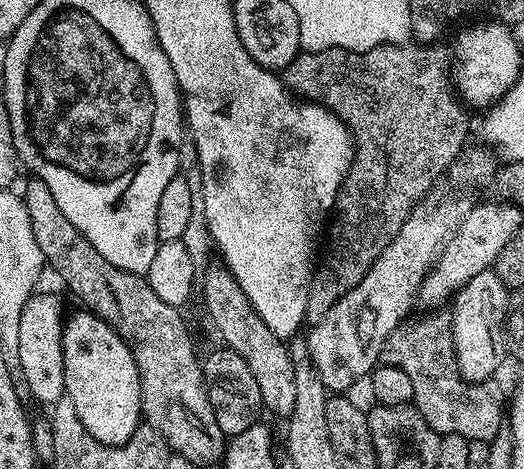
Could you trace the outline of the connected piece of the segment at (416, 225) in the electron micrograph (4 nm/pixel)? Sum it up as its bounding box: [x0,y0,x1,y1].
[305,147,496,393]

